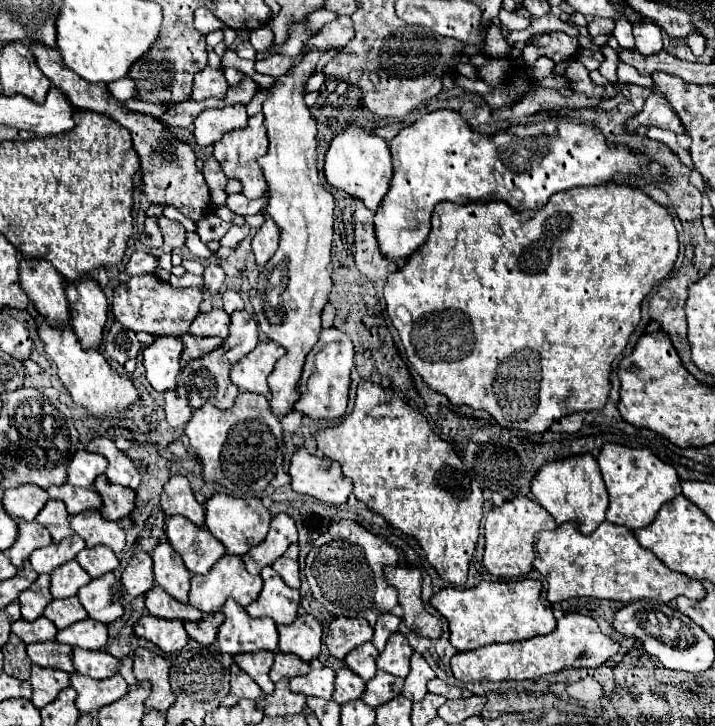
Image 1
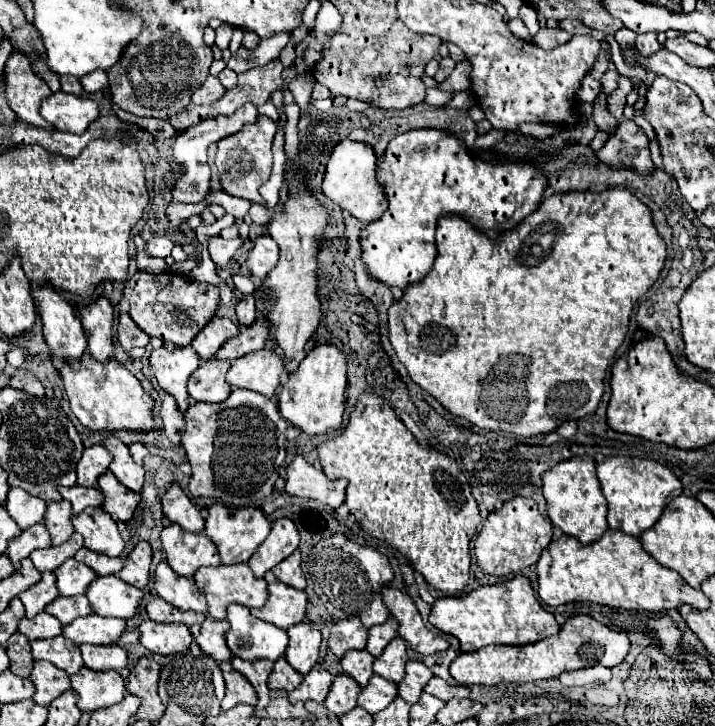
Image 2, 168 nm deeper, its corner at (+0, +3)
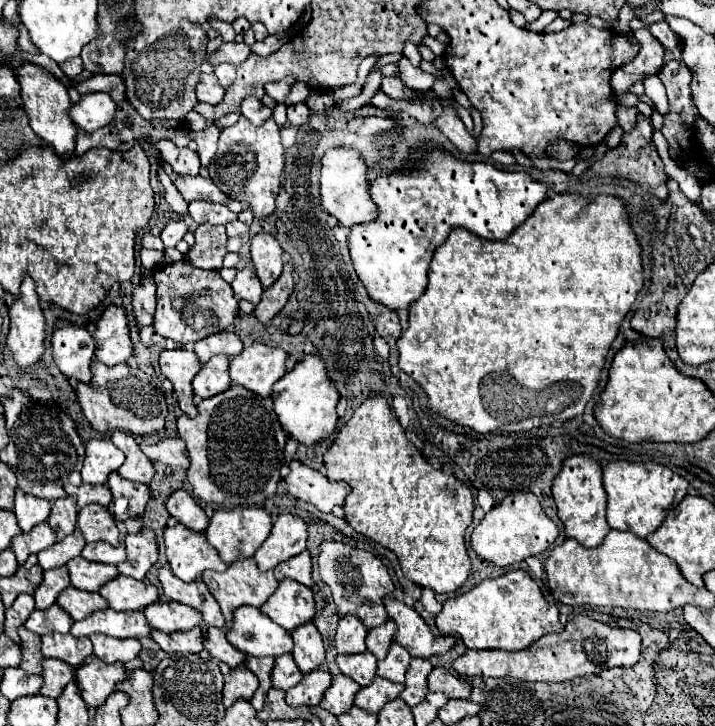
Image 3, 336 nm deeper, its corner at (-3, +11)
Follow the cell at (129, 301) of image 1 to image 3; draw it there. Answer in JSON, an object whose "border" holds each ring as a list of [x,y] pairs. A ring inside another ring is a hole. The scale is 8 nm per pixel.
{"border":[[[175,262],[155,272],[157,310],[153,328],[157,334],[179,344],[193,344],[211,334],[225,332],[239,316],[239,300],[217,270],[199,270],[189,262]]]}

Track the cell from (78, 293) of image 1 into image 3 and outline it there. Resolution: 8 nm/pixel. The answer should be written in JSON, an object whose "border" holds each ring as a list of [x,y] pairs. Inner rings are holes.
{"border":[[[109,306],[97,320],[95,338],[95,358],[105,366],[115,366],[127,362],[133,354],[133,342],[129,336],[127,312],[119,306]]]}

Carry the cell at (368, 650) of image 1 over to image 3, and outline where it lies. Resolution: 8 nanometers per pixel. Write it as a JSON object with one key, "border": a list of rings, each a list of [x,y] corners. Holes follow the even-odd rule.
{"border":[[[371,652],[353,654],[353,656],[337,656],[335,658],[339,672],[353,678],[359,686],[369,686],[375,678],[377,658]]]}

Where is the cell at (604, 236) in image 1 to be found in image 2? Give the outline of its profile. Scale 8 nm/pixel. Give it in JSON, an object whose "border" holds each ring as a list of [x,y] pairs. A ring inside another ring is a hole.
{"border":[[[610,188],[604,192],[552,194],[542,200],[540,208],[534,214],[524,218],[516,228],[500,232],[496,240],[488,238],[482,230],[474,228],[464,216],[446,214],[438,220],[436,246],[438,246],[438,254],[428,276],[416,284],[406,286],[402,298],[392,302],[392,306],[388,308],[390,342],[400,362],[408,368],[410,378],[428,394],[432,394],[448,412],[470,420],[482,430],[506,432],[506,434],[516,434],[516,436],[548,434],[556,430],[562,422],[580,420],[582,416],[592,414],[596,410],[604,394],[606,370],[612,364],[616,350],[620,348],[628,332],[632,308],[636,300],[642,294],[646,294],[648,288],[658,280],[666,262],[666,254],[668,254],[666,242],[654,226],[650,208],[626,188]]]}

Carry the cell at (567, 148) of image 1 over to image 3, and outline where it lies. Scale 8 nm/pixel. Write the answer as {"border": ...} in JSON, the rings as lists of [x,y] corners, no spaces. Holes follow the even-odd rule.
{"border":[[[435,144],[417,150],[415,158],[419,160],[419,164],[415,166],[415,174],[407,176],[395,172],[391,176],[383,176],[371,182],[369,196],[375,202],[379,216],[373,222],[353,226],[347,238],[353,268],[357,272],[357,278],[367,288],[367,296],[393,312],[407,310],[425,292],[431,256],[435,248],[445,242],[453,228],[465,228],[483,240],[505,240],[533,214],[541,200],[547,198],[545,186],[541,182],[531,180],[525,172],[501,172],[485,162],[469,164],[453,158],[441,146]]]}

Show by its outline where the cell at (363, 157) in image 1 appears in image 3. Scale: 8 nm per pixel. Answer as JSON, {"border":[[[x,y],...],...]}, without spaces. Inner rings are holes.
{"border":[[[333,148],[327,150],[321,158],[321,178],[319,178],[319,194],[321,208],[335,216],[341,226],[355,226],[359,222],[371,222],[377,218],[377,206],[369,200],[369,182],[365,178],[367,166],[361,162],[359,152],[353,148]]]}

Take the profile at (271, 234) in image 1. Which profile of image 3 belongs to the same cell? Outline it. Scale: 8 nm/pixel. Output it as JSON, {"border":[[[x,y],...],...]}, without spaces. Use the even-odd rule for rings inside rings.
{"border":[[[255,234],[251,238],[251,256],[263,288],[269,288],[281,276],[281,270],[283,270],[281,254],[283,250],[273,236]]]}

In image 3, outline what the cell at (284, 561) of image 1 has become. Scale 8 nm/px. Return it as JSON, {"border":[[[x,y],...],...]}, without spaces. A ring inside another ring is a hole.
{"border":[[[309,550],[301,552],[299,556],[295,556],[293,560],[287,560],[285,564],[279,564],[275,568],[275,576],[281,580],[285,578],[291,578],[303,586],[313,586],[313,580],[311,580],[311,554]]]}

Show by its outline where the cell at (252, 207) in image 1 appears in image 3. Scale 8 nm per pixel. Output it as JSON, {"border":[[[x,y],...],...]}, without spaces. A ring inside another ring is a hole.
{"border":[[[179,176],[175,182],[177,190],[181,192],[185,202],[205,200],[205,202],[219,202],[225,204],[229,198],[211,182],[211,178],[201,176]]]}

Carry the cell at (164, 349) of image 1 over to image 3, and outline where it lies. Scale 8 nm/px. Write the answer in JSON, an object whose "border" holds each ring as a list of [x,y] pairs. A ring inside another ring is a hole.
{"border":[[[183,348],[165,350],[165,352],[161,352],[159,364],[161,364],[163,376],[173,382],[173,388],[179,396],[181,412],[187,414],[187,416],[195,416],[197,408],[195,408],[195,400],[193,400],[191,380],[201,370],[201,362],[197,360],[195,352],[189,352],[189,350],[183,350]]]}

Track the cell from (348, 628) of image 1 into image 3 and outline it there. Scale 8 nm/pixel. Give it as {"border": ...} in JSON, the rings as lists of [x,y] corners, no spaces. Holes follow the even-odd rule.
{"border":[[[345,616],[339,620],[335,634],[335,648],[339,654],[359,654],[365,652],[367,628],[355,616]]]}

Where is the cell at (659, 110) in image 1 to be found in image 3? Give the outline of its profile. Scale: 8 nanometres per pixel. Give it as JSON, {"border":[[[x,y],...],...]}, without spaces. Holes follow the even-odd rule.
{"border":[[[643,114],[637,116],[637,126],[633,132],[625,132],[623,140],[617,148],[609,148],[605,152],[605,156],[601,160],[597,160],[589,170],[587,176],[595,176],[595,178],[605,178],[605,176],[615,176],[615,178],[625,178],[631,180],[635,184],[639,184],[647,194],[659,198],[661,202],[667,200],[667,174],[663,170],[663,160],[659,158],[655,144],[651,140],[653,136],[653,126],[649,122],[649,118],[645,118]]]}

